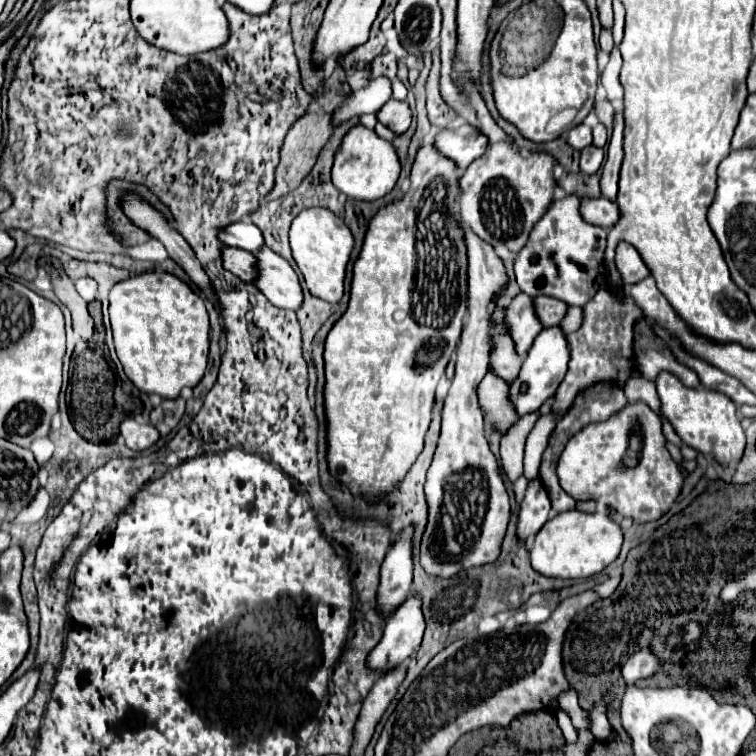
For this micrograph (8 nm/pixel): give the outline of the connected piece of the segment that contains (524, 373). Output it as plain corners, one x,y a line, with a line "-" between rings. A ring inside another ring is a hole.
560,327
542,329
540,335
536,337
532,349
528,351
526,361
522,363
518,379
510,385
508,399
514,405
518,417
538,411
542,407
542,403
546,403
556,393
558,385
562,383
562,379
566,375
566,365
568,365
568,345
564,343
562,329
-
522,387
526,387
526,389
522,389

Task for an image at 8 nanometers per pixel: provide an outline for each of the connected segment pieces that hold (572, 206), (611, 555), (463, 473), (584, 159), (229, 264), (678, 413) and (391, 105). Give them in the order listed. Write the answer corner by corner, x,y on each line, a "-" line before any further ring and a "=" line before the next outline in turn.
568,195
552,203
546,215
534,225
528,243
518,253
514,273
520,289
530,297
548,295
564,301
568,307
582,307
594,297
596,283
600,287
600,267
604,279
604,249
606,231
590,225
580,217
580,197
=
578,509
562,511
550,517
544,527
536,533
530,559
532,567
546,575
546,577
562,577
562,579
582,579
598,575
606,565
610,565
622,547
624,531
620,523
614,523
614,519
604,511
584,513
=
464,229
464,233
468,241
468,323
456,349
456,375
444,399
442,433
424,487
430,503
430,519
422,537
420,561
426,573
438,577
456,577
460,571
492,563
500,553
500,541
504,539
510,517
508,493
502,485
496,457
488,447
484,417
476,397
476,385
488,371
492,349
492,305
498,293
510,283
510,277
492,245
484,243
470,229
=
588,145
584,151
580,151
580,171
594,175
604,159
604,151
596,145
=
226,245
220,249
220,253
222,253
222,267
224,269
228,269
230,273
234,273
236,277
240,277
246,283
252,281
252,277
256,273
254,271
256,259
252,253
244,251
244,249
236,249
236,247
226,247
=
660,373
656,381
656,389
662,401
662,413
668,417
674,431
682,439
682,443
686,443
688,447
696,449
702,455
712,453
714,461
720,463
722,467
742,459
746,437
736,417
736,405
732,405
728,397
716,391
708,391
708,389
700,389
700,391
688,389
670,373
=
390,99
378,113
376,113
378,121
388,127
390,131
394,131
396,135
404,133
408,127
410,127
410,121
412,121
412,113
410,113
410,107
406,101
396,101
396,99

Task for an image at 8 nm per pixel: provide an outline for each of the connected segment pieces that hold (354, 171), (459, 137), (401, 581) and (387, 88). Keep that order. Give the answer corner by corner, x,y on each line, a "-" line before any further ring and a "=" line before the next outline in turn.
354,125
342,139
338,151
334,153
334,167
332,167
332,183
336,189
352,199
362,199
362,201
374,201
384,197
398,181
400,175
400,161
398,155
392,147
392,143
380,139
376,131
364,127
364,125
=
462,125
458,129
442,129
434,137
434,149
452,159
458,167
468,167
476,157
480,157
488,147
488,139
472,125
=
406,525
396,537
396,541
392,541
384,557
382,579
378,587
378,603
384,613
392,613
410,593
414,573
412,539
414,539
414,525
=
370,77
368,85
354,89
342,111
336,111
334,125
350,117
360,117
362,113
376,113
392,97
392,81
388,77

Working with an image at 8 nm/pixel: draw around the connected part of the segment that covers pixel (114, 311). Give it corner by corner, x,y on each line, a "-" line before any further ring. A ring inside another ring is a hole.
152,271
116,283
110,291
110,323
124,373
142,393
176,399
184,387
196,387
202,381
210,347
208,311
178,277

